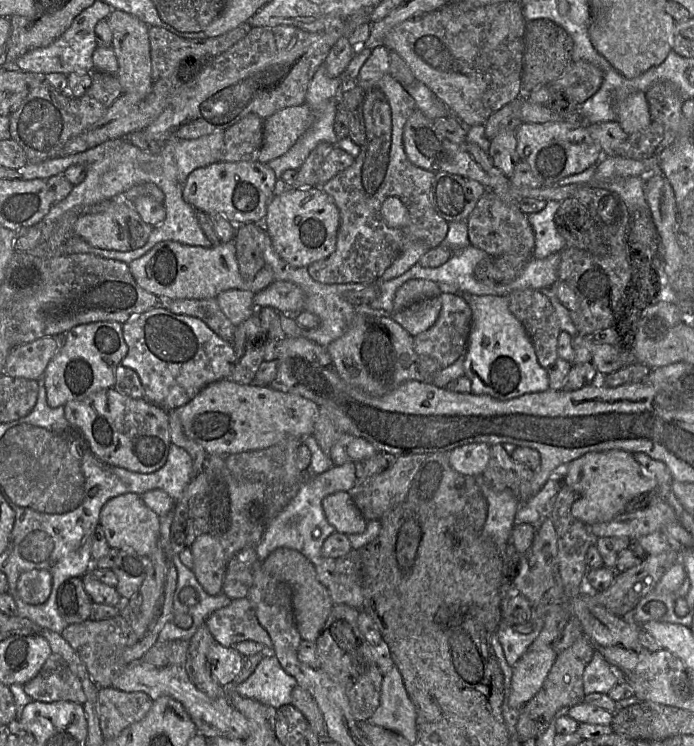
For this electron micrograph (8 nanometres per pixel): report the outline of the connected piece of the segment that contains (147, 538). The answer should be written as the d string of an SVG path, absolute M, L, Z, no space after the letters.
M126 493L108 500L101 509L99 524L110 548L131 549L140 556L150 556L158 545L161 518L136 493Z

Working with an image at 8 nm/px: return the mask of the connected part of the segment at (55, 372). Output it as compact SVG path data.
M101 321L78 325L65 333L64 343L49 362L43 378L47 403L50 407L64 406L71 400L78 400L103 389L114 388L117 368L128 353L123 336L123 325L117 321Z

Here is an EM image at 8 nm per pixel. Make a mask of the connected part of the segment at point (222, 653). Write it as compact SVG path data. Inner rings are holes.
M213 642L207 652L207 660L213 678L220 686L232 682L242 668L244 656L233 647Z

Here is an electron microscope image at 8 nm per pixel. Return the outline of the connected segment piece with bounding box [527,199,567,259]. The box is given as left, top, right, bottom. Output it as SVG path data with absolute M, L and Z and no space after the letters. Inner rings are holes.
M553 199L546 200L543 210L527 215L535 234L533 256L538 259L543 259L554 253L560 253L567 247L567 242L558 232L554 220L560 203Z

